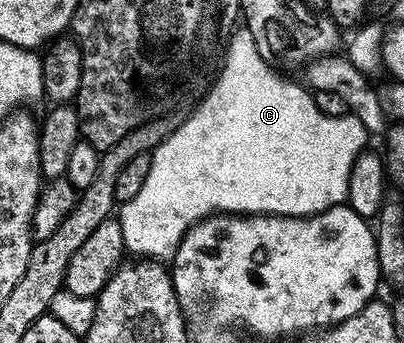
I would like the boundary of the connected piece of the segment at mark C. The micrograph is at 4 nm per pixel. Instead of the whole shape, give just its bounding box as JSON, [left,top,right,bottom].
[118,29,370,261]

